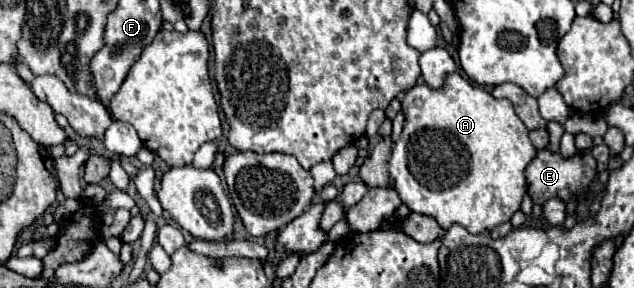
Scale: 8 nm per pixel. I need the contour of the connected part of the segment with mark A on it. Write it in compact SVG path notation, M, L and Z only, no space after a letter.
M458 72L446 76L442 88L430 88L416 84L406 92L402 102L406 114L404 130L392 148L390 178L398 190L402 202L418 214L434 218L444 230L452 224L460 224L472 234L492 230L502 222L508 222L526 194L524 170L536 156L536 148L528 138L528 130L516 116L508 98L494 98L484 88L472 84Z

